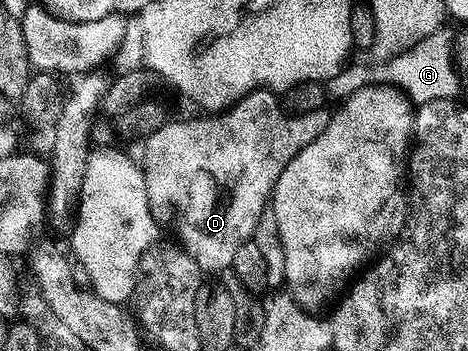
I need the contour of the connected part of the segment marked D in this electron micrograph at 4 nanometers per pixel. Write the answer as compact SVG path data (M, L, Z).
M254 89L235 105L213 115L198 115L202 117L194 117L191 121L167 120L144 141L146 194L154 222L163 230L174 229L177 244L207 274L218 275L229 270L236 259L236 251L253 238L256 223L260 223L260 215L268 208L284 167L328 127L330 115L331 110L325 108L291 117L274 91Z

